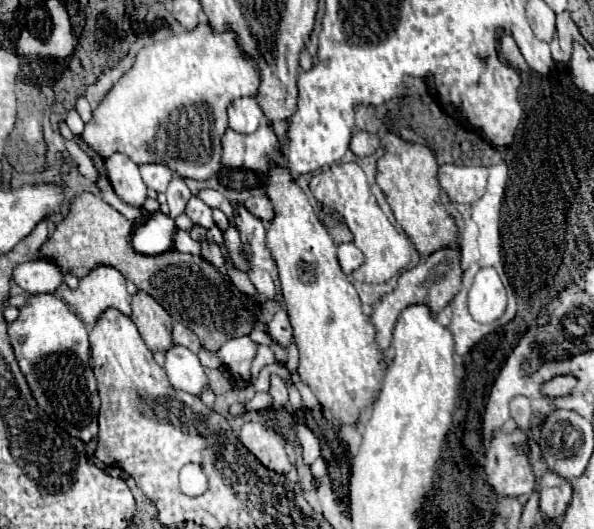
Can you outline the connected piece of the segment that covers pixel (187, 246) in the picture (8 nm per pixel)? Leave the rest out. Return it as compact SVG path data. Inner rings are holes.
M178 231L178 233L176 233L174 247L176 247L180 253L190 253L190 255L194 255L194 257L200 257L200 241L190 239L190 235L188 235L186 231Z

